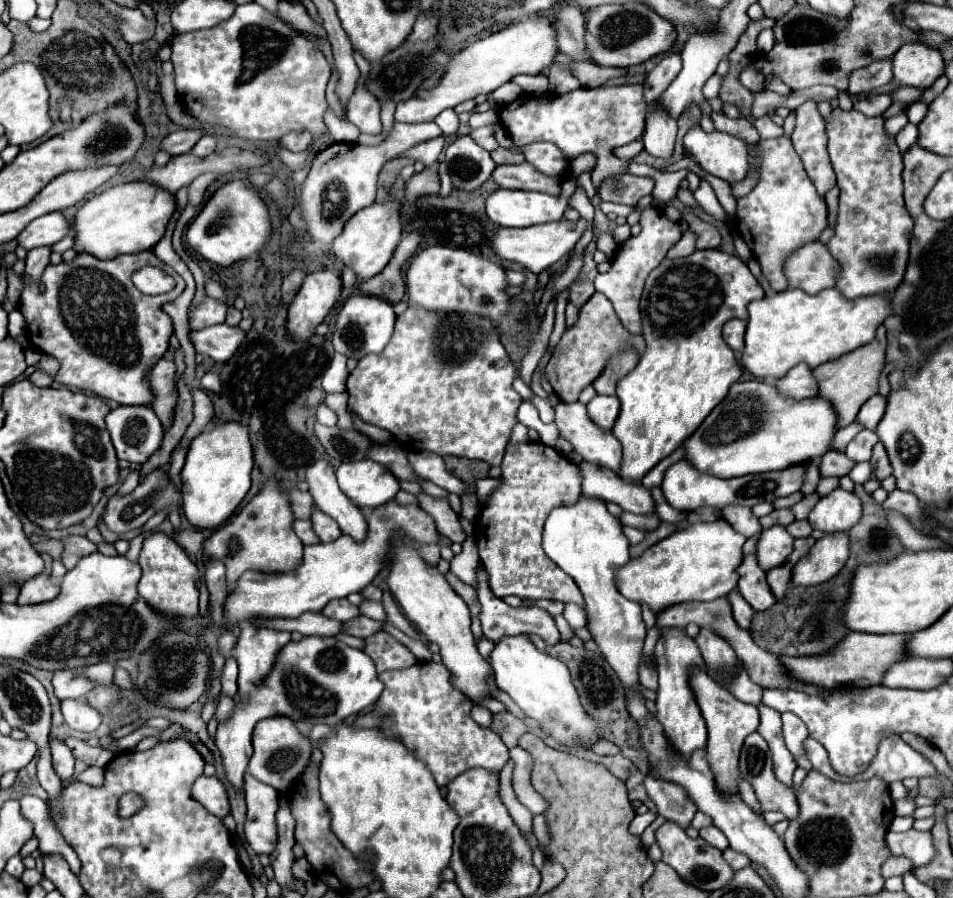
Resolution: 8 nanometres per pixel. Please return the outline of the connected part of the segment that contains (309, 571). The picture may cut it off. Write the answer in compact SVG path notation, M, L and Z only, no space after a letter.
M397 502L383 504L369 510L369 536L365 542L355 544L353 538L341 536L337 542L305 546L301 564L291 572L267 574L257 570L247 570L229 592L223 606L223 624L225 628L237 628L253 624L255 620L269 618L297 618L303 612L321 612L331 600L345 598L351 592L361 592L381 570L387 548L393 538L409 536L419 544L419 536L429 536L429 542L439 542L439 532L433 526L433 518L425 514L419 506L399 506Z

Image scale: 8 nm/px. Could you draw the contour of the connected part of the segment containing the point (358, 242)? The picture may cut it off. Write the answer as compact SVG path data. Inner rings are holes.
M387 200L383 204L375 202L369 208L353 214L353 218L345 222L343 232L333 240L331 250L337 258L343 260L345 266L349 266L355 272L357 280L363 282L367 278L373 278L387 266L399 240L401 240L401 222L397 218L397 206Z

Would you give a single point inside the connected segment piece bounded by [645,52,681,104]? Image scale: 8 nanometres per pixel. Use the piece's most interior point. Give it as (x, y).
(658, 79)

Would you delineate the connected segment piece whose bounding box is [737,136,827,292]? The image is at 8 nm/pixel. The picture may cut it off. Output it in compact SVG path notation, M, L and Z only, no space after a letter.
M781 136L761 140L757 144L757 156L761 156L759 182L747 196L737 200L737 226L743 228L741 238L761 264L763 276L769 280L771 288L775 292L783 292L789 288L783 272L785 260L793 250L819 240L819 234L827 228L827 206L815 192L791 138Z

